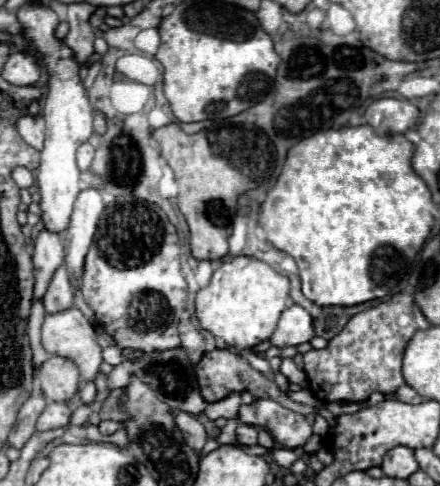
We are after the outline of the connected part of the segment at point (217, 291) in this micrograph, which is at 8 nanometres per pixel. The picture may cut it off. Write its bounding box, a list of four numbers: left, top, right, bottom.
[195,256,289,348]

